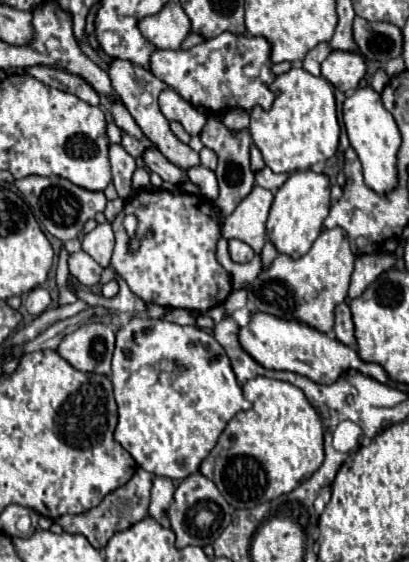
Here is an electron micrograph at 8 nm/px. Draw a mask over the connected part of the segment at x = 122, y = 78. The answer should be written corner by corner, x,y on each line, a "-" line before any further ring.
109,60
109,62
107,62
107,74
109,74
109,78
111,78
113,90
117,92
117,96
121,98
121,102
127,106
127,110
129,110
129,114
133,116
133,120
137,122
137,126
145,132
145,136
149,136
149,138
155,142
155,146
159,148
159,152
161,152
165,158
169,158
173,164
177,164
179,168
183,168
183,170
187,170
187,168
191,168
191,166
197,166
197,164
199,164
199,154
193,152
187,144
183,144
183,142
179,142
179,140
175,138
175,134
173,134
171,128
169,128
169,120
167,120
167,118
161,114
161,110
159,110
157,96
159,96
159,92
161,92
167,84
161,82
159,78
151,76
151,72
139,68
139,66
135,66
135,64
131,64
131,62
125,62
125,60

